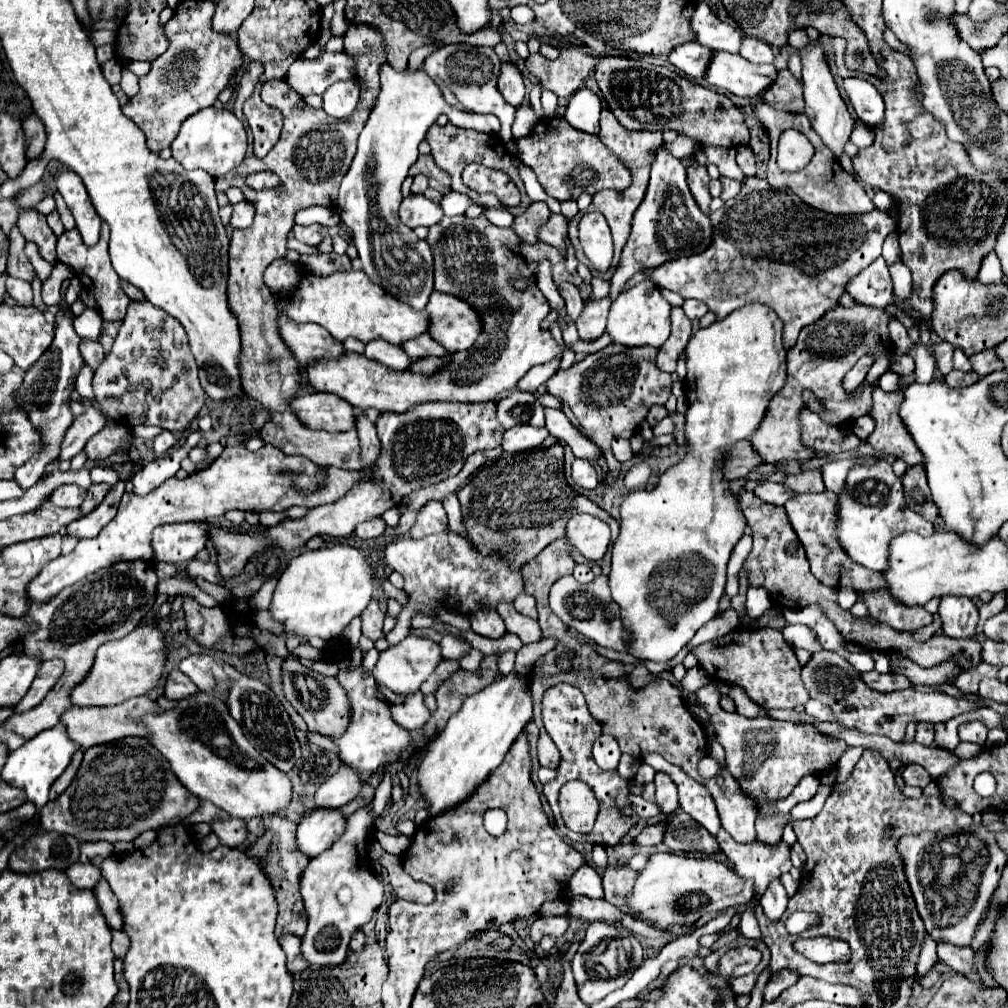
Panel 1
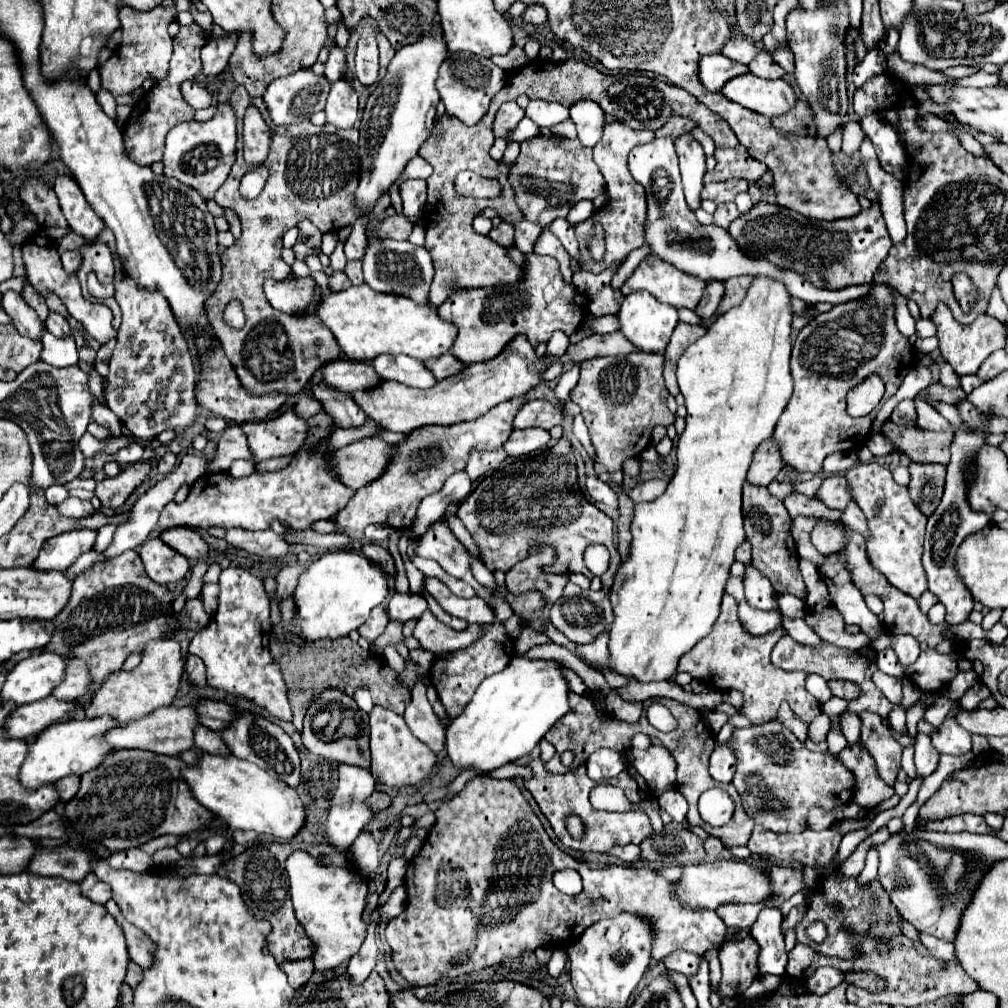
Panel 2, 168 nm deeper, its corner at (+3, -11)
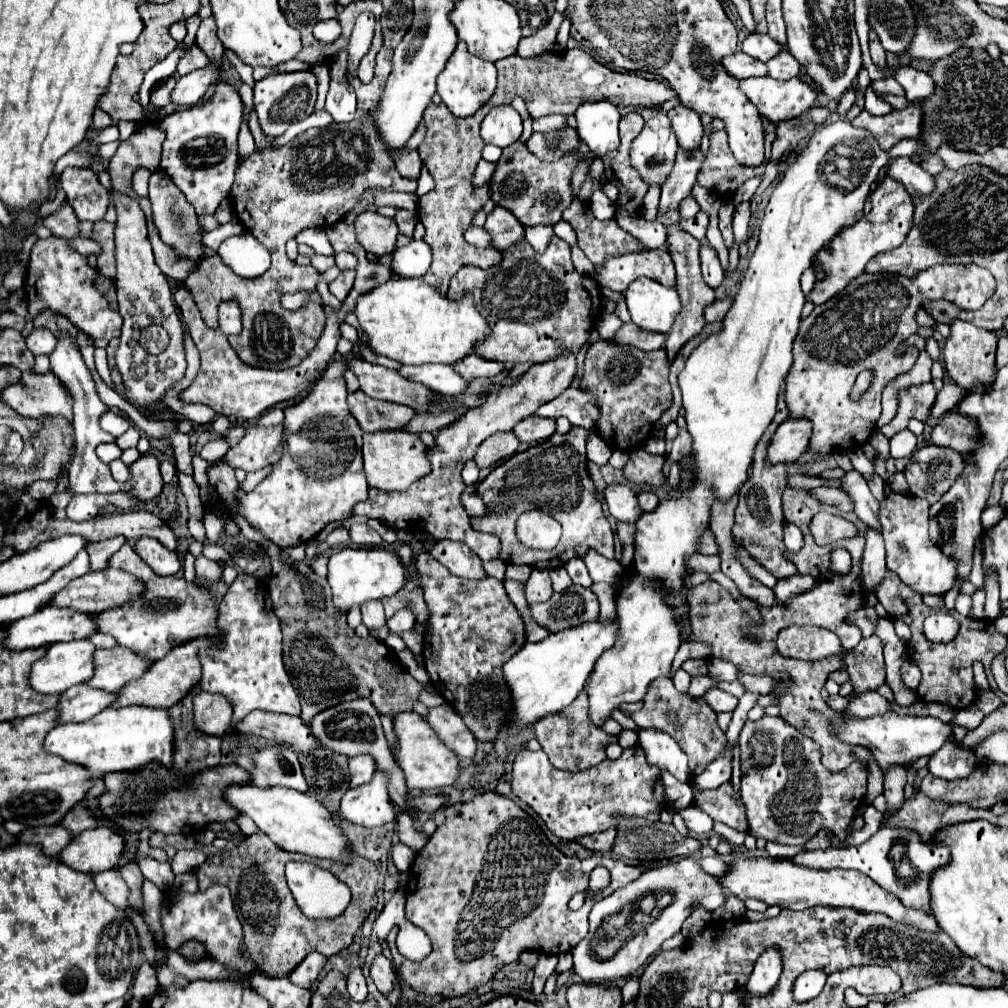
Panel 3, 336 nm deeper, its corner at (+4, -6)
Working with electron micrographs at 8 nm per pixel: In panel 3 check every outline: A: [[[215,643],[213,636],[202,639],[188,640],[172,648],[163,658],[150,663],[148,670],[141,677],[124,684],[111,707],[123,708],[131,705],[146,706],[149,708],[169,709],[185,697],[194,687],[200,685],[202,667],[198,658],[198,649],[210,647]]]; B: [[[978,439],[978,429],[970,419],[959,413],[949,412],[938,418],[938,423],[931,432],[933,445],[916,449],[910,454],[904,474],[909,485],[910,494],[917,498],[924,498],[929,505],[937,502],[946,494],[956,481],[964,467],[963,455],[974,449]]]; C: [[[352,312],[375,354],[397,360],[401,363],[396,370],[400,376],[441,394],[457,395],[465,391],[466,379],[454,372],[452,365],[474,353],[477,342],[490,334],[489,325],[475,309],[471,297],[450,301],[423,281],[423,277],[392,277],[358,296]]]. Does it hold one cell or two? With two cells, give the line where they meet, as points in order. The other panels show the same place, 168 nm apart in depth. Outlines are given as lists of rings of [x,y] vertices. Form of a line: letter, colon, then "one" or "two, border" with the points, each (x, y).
A: one
B: two, border (933, 445), (954, 449), (962, 455)
C: two, border (401, 365), (403, 363), (417, 364), (426, 362), (440, 362), (451, 365)

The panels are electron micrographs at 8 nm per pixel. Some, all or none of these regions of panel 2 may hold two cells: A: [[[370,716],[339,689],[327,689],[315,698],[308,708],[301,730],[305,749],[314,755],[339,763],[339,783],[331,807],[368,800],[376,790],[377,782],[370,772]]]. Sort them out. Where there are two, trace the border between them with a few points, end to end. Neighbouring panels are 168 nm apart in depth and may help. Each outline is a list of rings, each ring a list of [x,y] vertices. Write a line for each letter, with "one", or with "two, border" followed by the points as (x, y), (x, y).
A: two, border (339, 764), (354, 764), (366, 767), (369, 770)

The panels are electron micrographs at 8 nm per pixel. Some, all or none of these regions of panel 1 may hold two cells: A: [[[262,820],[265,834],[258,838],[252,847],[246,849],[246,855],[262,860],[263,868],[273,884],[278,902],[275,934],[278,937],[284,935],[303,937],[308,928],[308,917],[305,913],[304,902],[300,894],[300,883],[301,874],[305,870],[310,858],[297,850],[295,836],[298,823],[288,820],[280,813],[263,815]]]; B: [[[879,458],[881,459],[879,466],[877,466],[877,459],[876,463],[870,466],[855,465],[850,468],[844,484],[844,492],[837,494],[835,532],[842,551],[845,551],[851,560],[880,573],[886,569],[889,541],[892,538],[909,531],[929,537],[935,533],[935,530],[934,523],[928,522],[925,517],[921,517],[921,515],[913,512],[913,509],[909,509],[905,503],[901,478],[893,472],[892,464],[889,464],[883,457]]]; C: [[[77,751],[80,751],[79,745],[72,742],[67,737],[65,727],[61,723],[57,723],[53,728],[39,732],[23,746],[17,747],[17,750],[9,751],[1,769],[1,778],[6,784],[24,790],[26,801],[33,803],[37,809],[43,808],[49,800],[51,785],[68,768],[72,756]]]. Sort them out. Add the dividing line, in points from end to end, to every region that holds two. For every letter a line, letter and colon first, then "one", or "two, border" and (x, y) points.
A: one
B: one
C: one

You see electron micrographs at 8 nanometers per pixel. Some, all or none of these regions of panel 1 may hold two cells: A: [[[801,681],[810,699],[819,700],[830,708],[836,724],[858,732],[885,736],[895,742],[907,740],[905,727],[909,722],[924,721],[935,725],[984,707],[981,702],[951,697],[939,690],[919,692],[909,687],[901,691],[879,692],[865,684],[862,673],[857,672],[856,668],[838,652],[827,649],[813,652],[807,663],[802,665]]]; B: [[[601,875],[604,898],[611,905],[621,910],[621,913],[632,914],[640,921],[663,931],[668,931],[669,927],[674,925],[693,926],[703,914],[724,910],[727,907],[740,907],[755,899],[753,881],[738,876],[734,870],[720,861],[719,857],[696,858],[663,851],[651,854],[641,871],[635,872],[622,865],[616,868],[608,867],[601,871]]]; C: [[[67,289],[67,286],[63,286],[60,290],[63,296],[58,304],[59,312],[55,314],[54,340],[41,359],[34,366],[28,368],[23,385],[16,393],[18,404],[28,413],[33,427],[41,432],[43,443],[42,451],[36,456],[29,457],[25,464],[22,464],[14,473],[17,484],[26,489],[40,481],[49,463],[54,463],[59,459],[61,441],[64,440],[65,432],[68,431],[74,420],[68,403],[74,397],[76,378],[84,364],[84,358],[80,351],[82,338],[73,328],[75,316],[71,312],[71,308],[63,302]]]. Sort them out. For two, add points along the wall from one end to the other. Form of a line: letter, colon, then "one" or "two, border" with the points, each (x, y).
A: one
B: two, border (638, 872), (631, 889), (625, 895), (625, 906), (631, 913)
C: one

